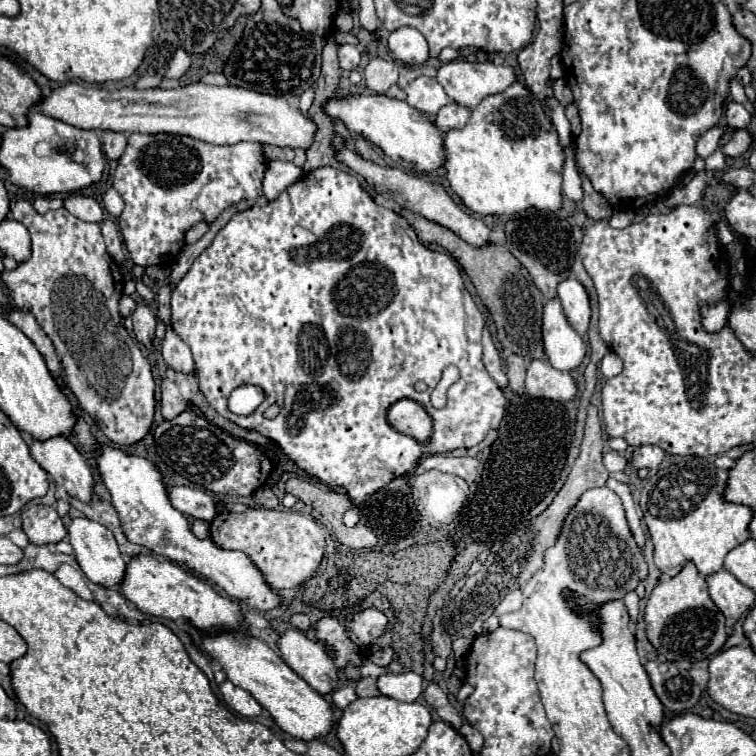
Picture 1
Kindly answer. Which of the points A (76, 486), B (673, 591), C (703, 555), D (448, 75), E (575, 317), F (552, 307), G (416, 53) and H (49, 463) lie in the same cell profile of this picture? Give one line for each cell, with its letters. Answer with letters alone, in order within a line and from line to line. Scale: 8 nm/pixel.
A H
B
C
D
E
F
G

